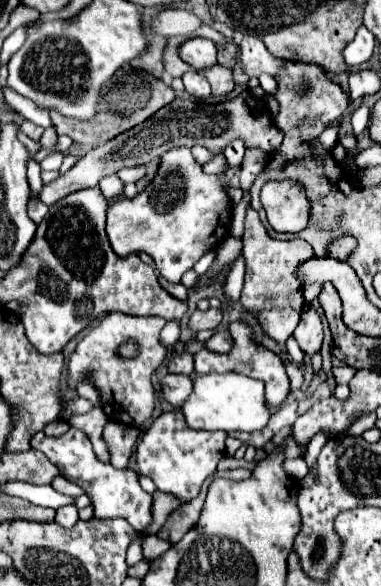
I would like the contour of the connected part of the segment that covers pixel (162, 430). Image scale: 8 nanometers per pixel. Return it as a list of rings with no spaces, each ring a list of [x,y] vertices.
[[[178,409],[162,413],[140,437],[136,447],[138,469],[142,475],[148,475],[156,483],[158,491],[170,493],[182,503],[188,503],[200,493],[202,483],[216,471],[218,461],[224,457],[224,439],[226,433],[220,431],[190,429]]]

